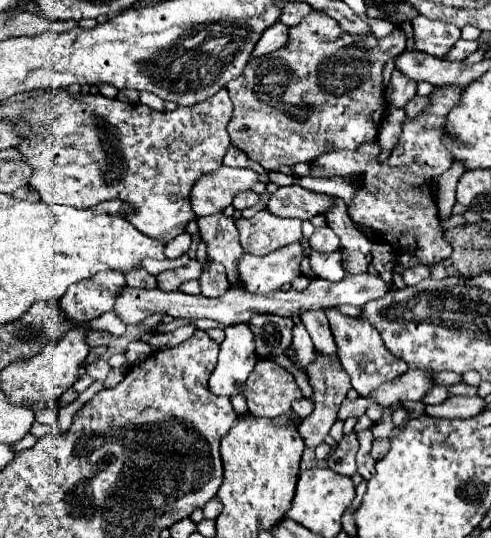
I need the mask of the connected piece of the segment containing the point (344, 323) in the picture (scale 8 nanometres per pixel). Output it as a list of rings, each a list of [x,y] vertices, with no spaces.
[[[328,308],[326,318],[330,322],[334,342],[338,346],[338,360],[340,360],[342,368],[348,372],[348,376],[352,380],[352,388],[360,396],[370,394],[370,390],[376,390],[380,384],[390,382],[408,370],[408,366],[404,366],[404,362],[400,362],[396,356],[390,354],[390,350],[384,348],[380,334],[366,320],[344,316],[342,312],[338,312],[338,308]]]

